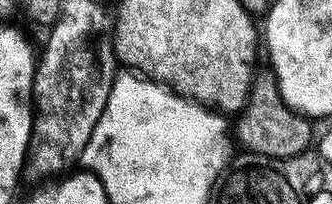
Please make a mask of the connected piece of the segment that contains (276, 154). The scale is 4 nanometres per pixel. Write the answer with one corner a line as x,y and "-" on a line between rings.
272,69
258,73
253,79
253,89
249,91
249,101
240,111
235,138
242,142
246,151
262,154
268,158
290,158
304,154
310,149
309,141
313,138
310,119
298,114
283,100
281,89
277,86
277,76

